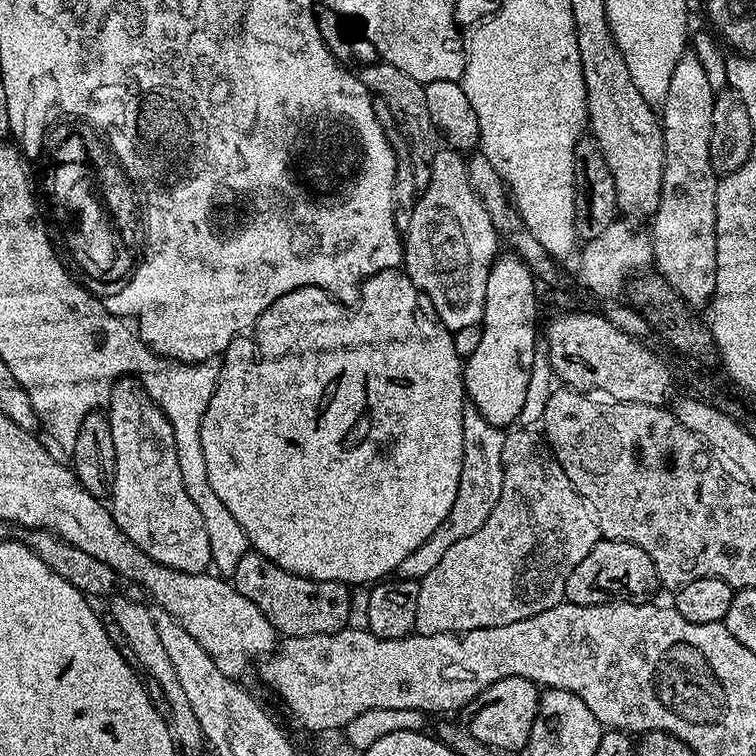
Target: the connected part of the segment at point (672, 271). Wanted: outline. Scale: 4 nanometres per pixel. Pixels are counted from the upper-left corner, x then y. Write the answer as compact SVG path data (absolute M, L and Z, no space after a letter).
M692 50L685 51L682 58L678 58L678 66L674 66L674 75L670 78L670 90L666 94L666 102L662 109L662 123L664 126L664 165L662 166L662 190L660 191L660 201L658 210L650 218L650 239L652 242L652 259L654 261L655 271L660 273L666 282L678 295L688 303L693 310L707 309L709 307L712 295L716 289L716 181L718 174L710 166L710 126L714 118L714 102L716 101L716 92L712 88L712 80L708 77L708 72L704 69L704 64L698 57L692 53Z

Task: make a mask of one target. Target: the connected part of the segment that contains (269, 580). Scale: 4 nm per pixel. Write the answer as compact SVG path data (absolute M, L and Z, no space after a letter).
M249 550L230 574L242 598L250 598L277 633L285 637L313 636L314 634L334 634L349 627L352 616L352 596L349 585L339 584L337 580L311 580L299 576L266 558L260 552Z

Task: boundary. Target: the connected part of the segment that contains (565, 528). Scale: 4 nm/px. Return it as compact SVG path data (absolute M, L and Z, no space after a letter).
M513 427L502 442L502 494L498 494L498 502L494 510L490 510L490 518L486 518L470 538L454 542L438 566L418 581L415 631L421 636L465 632L506 626L510 622L522 622L526 618L534 618L534 614L542 614L542 610L550 610L564 600L564 587L570 570L574 570L574 566L594 550L601 538L594 506L574 490L547 440L531 427Z

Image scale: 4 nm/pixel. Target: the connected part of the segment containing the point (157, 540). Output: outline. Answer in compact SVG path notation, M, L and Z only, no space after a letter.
M132 378L117 380L112 399L106 405L116 459L110 497L112 517L122 534L154 562L176 572L205 571L212 564L210 538L206 538L206 522L202 522L198 506L190 502L190 494L182 486L172 423L164 416L163 407L139 386Z

